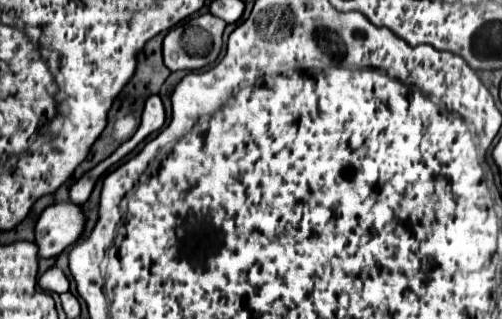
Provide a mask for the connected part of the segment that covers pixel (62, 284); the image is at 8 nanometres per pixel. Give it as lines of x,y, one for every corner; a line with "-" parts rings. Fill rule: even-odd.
57,267
47,269
47,271
41,275
39,285
41,285
41,289
45,289
45,291
55,291
55,293
65,293
65,291
69,291
69,281
67,281
67,277
63,275
63,271
57,269

